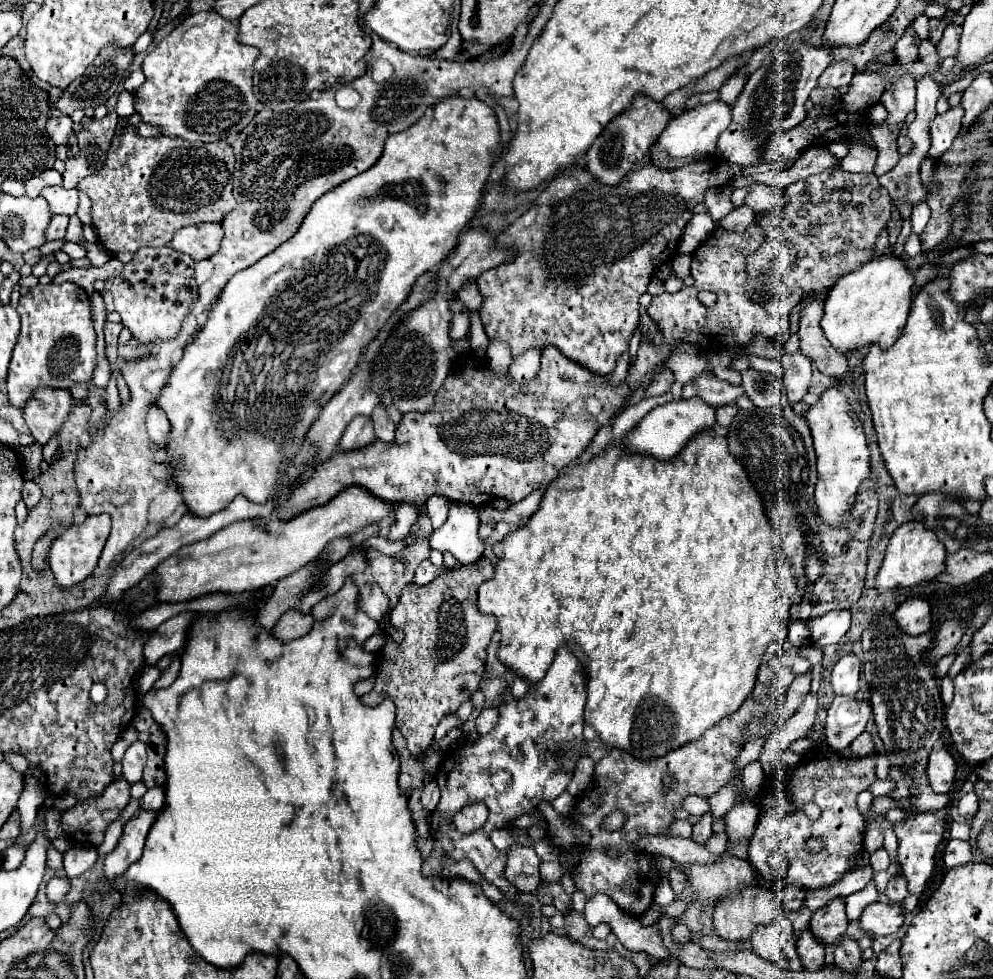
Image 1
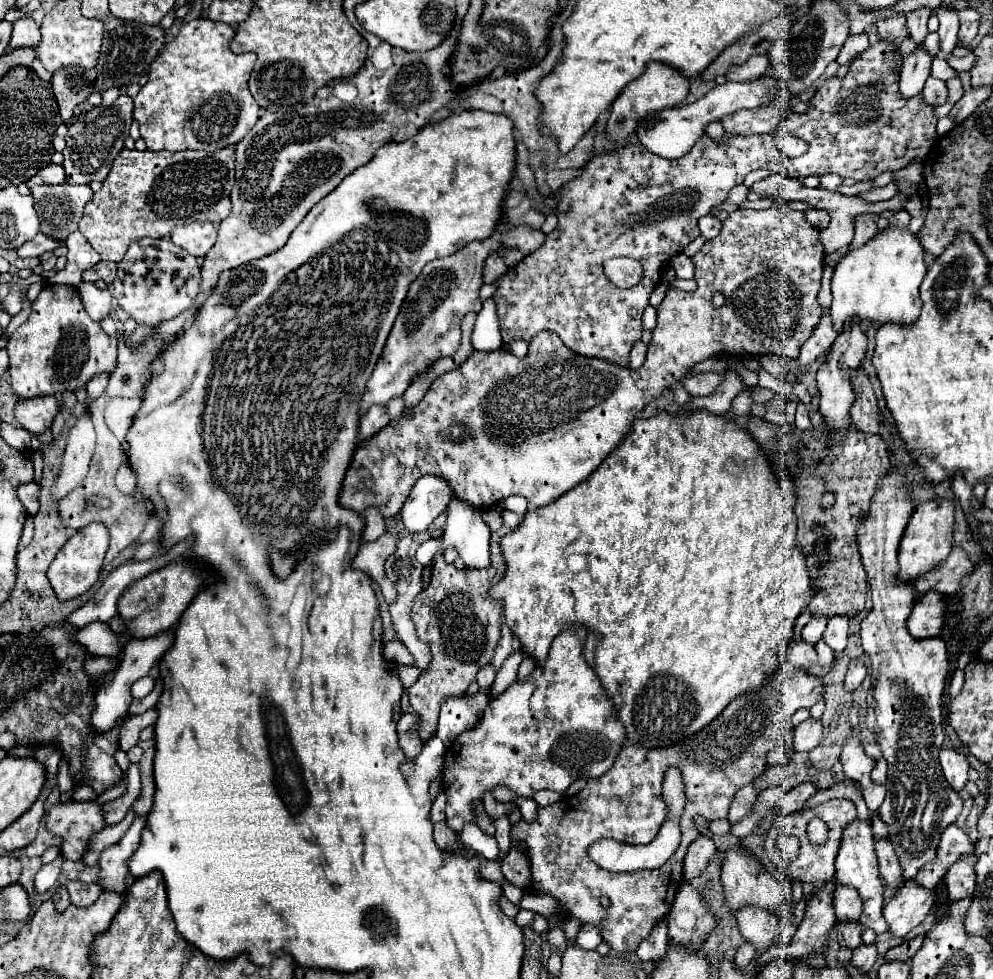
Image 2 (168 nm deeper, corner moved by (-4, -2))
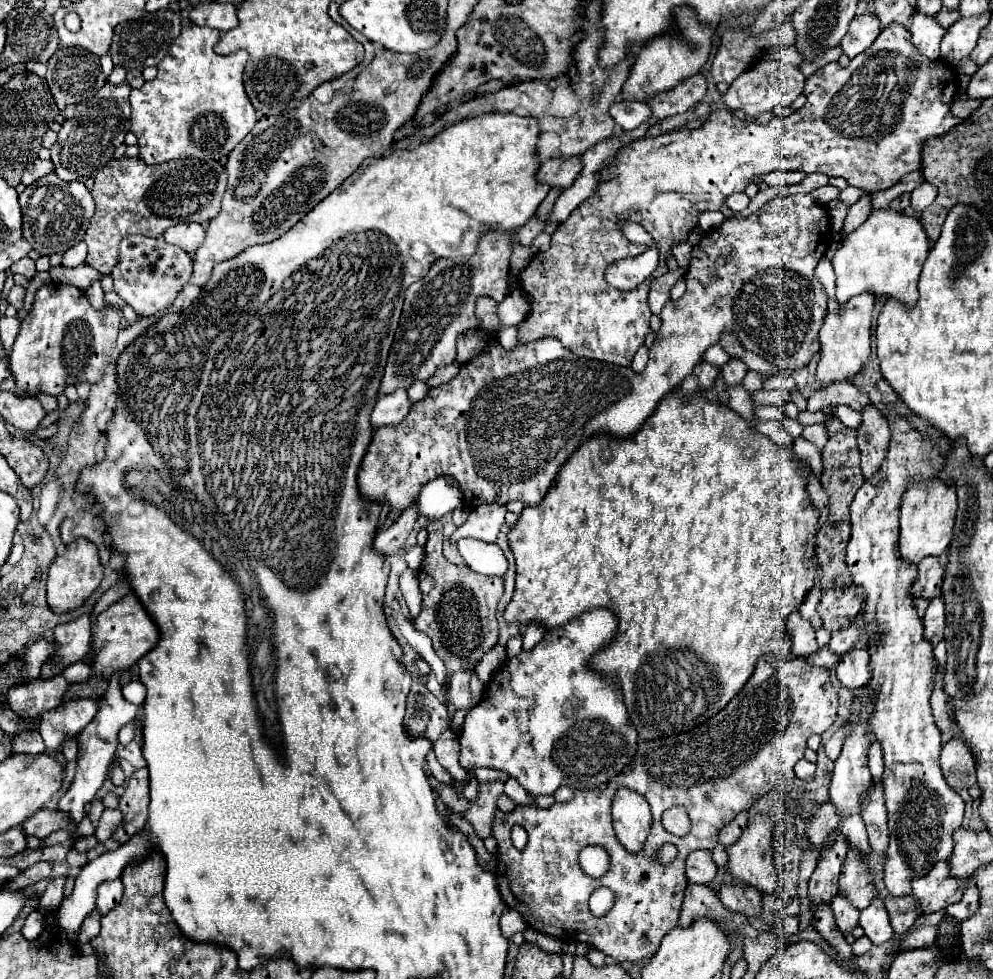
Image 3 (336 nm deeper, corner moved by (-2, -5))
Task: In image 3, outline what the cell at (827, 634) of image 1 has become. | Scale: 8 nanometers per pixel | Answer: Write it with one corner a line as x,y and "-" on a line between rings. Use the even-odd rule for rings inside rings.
856,625
842,629
838,633
832,633
832,641
830,641
830,649
838,655
844,655
848,649
852,649
856,645
856,641
860,641
860,629

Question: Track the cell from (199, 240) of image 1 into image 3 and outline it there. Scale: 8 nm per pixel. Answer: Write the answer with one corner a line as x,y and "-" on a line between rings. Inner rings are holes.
180,223
164,231
164,239
170,245
184,249
186,253
194,253
204,241
204,227
200,223

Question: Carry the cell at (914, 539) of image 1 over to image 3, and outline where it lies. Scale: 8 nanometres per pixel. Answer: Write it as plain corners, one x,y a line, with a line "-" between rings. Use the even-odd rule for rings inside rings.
914,479
908,483
908,489
902,497
902,509
900,509
900,555
908,563
920,563
920,559
928,555
942,555
942,551
950,545
952,541
952,529
954,529
954,519
956,519
956,489
948,485
946,481
942,483
940,479

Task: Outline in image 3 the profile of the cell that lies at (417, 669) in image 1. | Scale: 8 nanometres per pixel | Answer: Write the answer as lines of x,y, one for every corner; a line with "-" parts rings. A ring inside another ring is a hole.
432,521
428,527
428,541
424,545
424,561
418,569
418,581
420,581
420,591
422,591
422,611
418,615
418,619
414,621
414,627
422,633
426,633
432,639
432,647
436,651
436,655
444,661
444,665
448,667
448,679
450,673
454,671
466,671
466,669
474,669
476,663
480,661
480,657
484,653
488,653
496,643
498,643
498,623
496,623
496,603
504,593
504,581
502,577
486,577
486,575
478,575
474,571
470,571
466,565
454,565
448,559
444,559
442,555
442,523
440,521

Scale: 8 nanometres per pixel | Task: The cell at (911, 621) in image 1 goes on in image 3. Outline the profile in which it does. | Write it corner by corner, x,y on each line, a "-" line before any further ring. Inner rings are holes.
936,597
936,599
930,601
922,623
924,623
924,637
932,645
936,645
936,643
940,643
944,639
946,613
944,613
944,601
942,601
942,597

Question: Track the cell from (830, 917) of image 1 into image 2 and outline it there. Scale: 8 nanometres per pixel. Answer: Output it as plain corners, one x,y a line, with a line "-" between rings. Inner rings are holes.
836,886
832,906
836,912
836,924
856,922
862,914
862,898
858,890
850,890
850,886

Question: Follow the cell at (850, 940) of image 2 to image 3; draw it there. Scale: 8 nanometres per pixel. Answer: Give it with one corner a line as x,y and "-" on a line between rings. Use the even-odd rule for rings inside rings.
836,893
836,897
832,899
832,909
836,925
838,929
842,929
842,933
850,933
858,925
858,911
842,893

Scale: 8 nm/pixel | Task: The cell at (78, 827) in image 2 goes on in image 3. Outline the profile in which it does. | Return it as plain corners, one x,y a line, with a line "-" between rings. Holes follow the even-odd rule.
40,809
38,813
34,813
30,819
26,819
22,823
22,831
26,835
34,835
38,839
48,837
52,831
74,829
74,827
76,825
68,825
68,821
64,821
64,817
60,817
60,813
48,811
48,809

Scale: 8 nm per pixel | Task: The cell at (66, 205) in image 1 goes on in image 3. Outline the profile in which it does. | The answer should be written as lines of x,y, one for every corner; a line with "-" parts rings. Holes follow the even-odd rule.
48,173
20,193
22,237
30,241
40,255
64,253
84,239
94,215
94,199
82,181
64,181
56,173

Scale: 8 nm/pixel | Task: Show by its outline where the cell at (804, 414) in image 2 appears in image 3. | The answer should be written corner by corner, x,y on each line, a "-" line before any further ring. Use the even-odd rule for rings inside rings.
818,423
818,425
808,425
804,427
804,433
802,433
804,439
808,439
810,443
814,443
820,451
824,449
826,441
828,441
828,431
826,431
826,425
824,423

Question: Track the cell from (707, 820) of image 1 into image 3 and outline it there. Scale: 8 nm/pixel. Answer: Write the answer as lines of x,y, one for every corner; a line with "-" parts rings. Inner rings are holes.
692,851
686,859
686,877
688,883
712,883
716,877
716,863
710,851

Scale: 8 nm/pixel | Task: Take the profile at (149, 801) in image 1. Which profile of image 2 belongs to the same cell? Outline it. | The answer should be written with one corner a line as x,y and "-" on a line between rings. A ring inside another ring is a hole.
136,816
128,832
122,836
118,844
106,848
100,858
100,874
98,878
102,880
102,886
108,890
120,890
122,888
122,878
128,872
128,858
134,854
134,850
140,846
140,834
146,826
146,816

